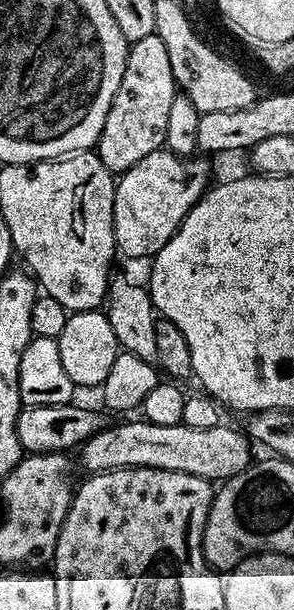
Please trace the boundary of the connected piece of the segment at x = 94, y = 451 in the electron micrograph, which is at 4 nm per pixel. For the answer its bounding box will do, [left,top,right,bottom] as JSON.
[78,419,250,483]

